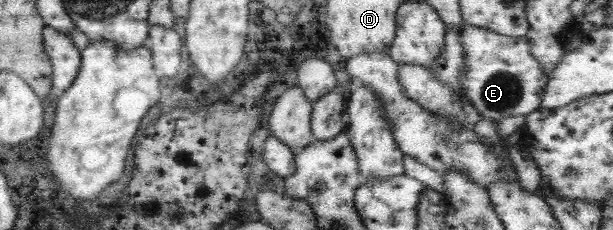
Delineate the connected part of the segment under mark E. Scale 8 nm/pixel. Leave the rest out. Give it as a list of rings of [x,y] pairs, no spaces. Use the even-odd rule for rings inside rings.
[[[468,25],[464,26],[460,43],[464,45],[465,58],[460,87],[464,91],[464,96],[480,115],[498,122],[506,117],[528,116],[541,108],[541,100],[549,78],[540,67],[540,61],[530,53],[528,38],[500,35],[490,29]]]

